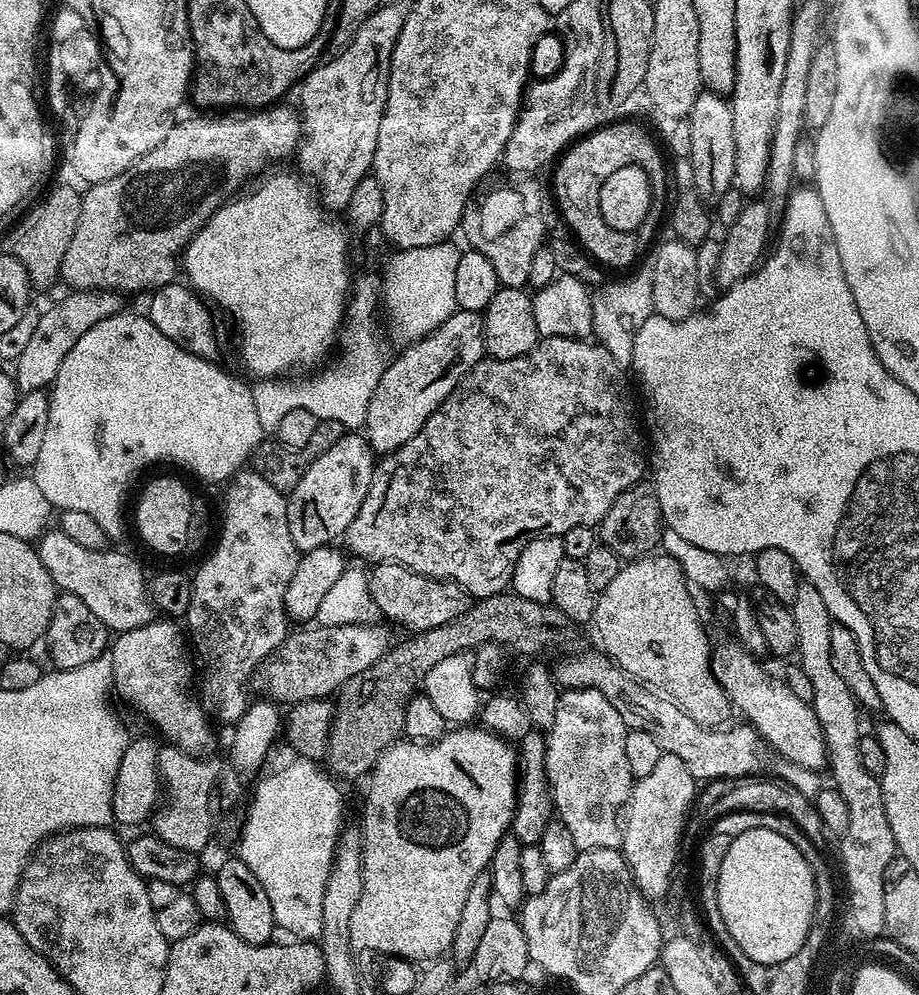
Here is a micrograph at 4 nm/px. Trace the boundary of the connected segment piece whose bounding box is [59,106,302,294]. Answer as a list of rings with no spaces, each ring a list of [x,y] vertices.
[[[269,106],[259,110],[240,110],[235,114],[196,114],[200,116],[192,116],[189,120],[182,121],[181,124],[180,121],[173,123],[166,138],[162,138],[162,142],[158,142],[158,146],[154,146],[154,150],[142,154],[142,158],[138,158],[138,162],[134,162],[125,172],[118,174],[118,178],[110,178],[101,184],[91,185],[87,189],[88,193],[85,191],[81,195],[82,210],[78,214],[78,230],[74,234],[74,238],[70,238],[66,258],[62,258],[59,279],[65,280],[69,284],[67,287],[77,292],[118,292],[121,294],[127,294],[127,292],[148,294],[155,289],[173,283],[178,276],[178,257],[183,253],[184,247],[195,238],[201,226],[222,205],[227,204],[241,191],[242,185],[240,183],[243,180],[249,179],[248,181],[251,181],[253,178],[259,177],[269,167],[269,165],[267,166],[268,160],[284,160],[291,152],[293,155],[299,149],[302,139],[301,117],[297,113],[295,116],[288,108],[280,107],[284,106]]]

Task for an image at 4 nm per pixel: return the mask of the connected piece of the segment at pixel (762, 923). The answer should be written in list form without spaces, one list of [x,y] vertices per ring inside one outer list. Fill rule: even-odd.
[[[746,828],[733,835],[726,850],[726,858],[722,858],[716,897],[718,910],[722,910],[722,922],[726,922],[730,938],[734,938],[738,946],[742,946],[742,954],[760,963],[784,962],[792,954],[797,954],[811,928],[816,902],[815,878],[812,876],[811,866],[793,842],[772,830]]]

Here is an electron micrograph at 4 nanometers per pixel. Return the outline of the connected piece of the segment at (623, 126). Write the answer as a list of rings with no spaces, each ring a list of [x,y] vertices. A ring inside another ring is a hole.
[[[624,118],[589,131],[559,157],[555,165],[556,173],[552,176],[552,192],[556,195],[556,204],[560,207],[565,226],[573,232],[569,233],[597,264],[608,270],[628,268],[636,260],[637,233],[606,226],[598,206],[602,182],[606,182],[614,170],[622,170],[622,166],[634,166],[632,160],[636,160],[636,148],[652,148],[657,144],[652,136],[648,136],[647,130],[635,122],[635,119]]]

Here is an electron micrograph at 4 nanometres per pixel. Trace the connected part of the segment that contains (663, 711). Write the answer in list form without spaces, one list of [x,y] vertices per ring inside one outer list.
[[[573,651],[563,658],[557,659],[554,665],[555,680],[561,689],[593,688],[618,710],[618,718],[629,730],[642,730],[642,734],[650,734],[654,742],[658,742],[661,753],[669,752],[680,759],[686,770],[697,782],[721,778],[739,778],[750,776],[761,771],[760,747],[762,741],[751,726],[744,728],[703,728],[690,714],[686,714],[674,702],[670,702],[659,692],[653,692],[646,684],[641,684],[630,674],[626,674],[603,651]]]

